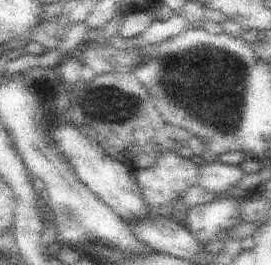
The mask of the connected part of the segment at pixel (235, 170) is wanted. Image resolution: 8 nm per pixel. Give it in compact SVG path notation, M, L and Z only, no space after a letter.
M199 161L199 186L209 193L224 194L246 175L239 164Z

